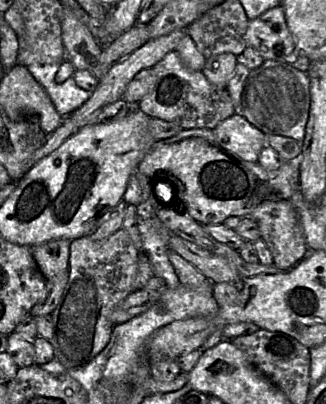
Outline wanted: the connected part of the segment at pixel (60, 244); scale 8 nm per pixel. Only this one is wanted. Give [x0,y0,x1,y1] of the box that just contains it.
[31,239,70,280]

